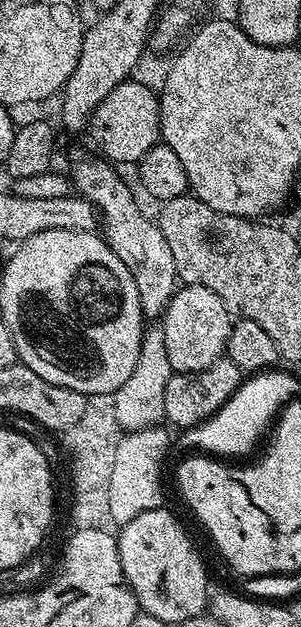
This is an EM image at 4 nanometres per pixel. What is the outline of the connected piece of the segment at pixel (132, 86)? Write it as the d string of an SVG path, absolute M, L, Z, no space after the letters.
M127 79L119 83L115 89L96 107L90 117L88 134L98 144L103 158L119 166L137 163L152 146L159 144L162 128L162 110L160 97L146 85L141 85L135 79Z

